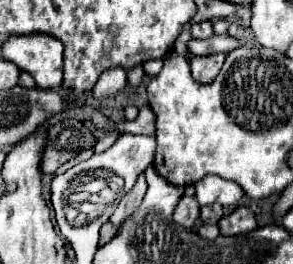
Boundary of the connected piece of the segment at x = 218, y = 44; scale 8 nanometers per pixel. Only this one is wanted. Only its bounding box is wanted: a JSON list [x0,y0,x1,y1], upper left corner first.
[189,34,241,56]

